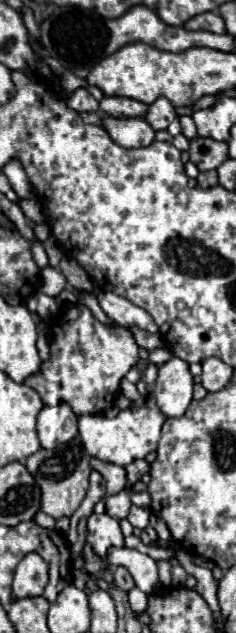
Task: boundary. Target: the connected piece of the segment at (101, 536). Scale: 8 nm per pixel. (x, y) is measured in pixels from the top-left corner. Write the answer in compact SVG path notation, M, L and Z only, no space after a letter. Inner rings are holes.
M92 514L88 518L88 544L98 556L106 556L110 546L124 546L124 536L118 520L104 514Z

